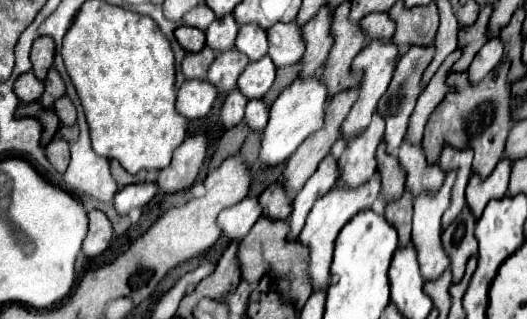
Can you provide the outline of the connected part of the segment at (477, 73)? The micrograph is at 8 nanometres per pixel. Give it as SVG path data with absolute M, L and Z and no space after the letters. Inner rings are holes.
M495 37L495 39L489 39L481 51L475 55L473 63L469 65L469 83L479 83L489 71L493 71L493 67L499 63L503 55L503 43Z

